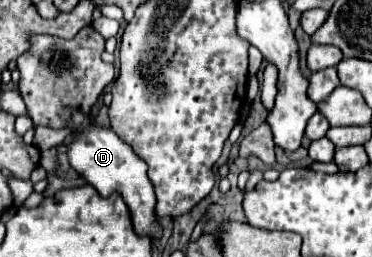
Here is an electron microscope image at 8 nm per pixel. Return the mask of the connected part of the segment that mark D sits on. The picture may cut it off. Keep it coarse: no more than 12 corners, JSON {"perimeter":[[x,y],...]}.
{"perimeter":[[80,111],[70,165],[108,197],[120,193],[134,231],[162,237],[146,163]]}

